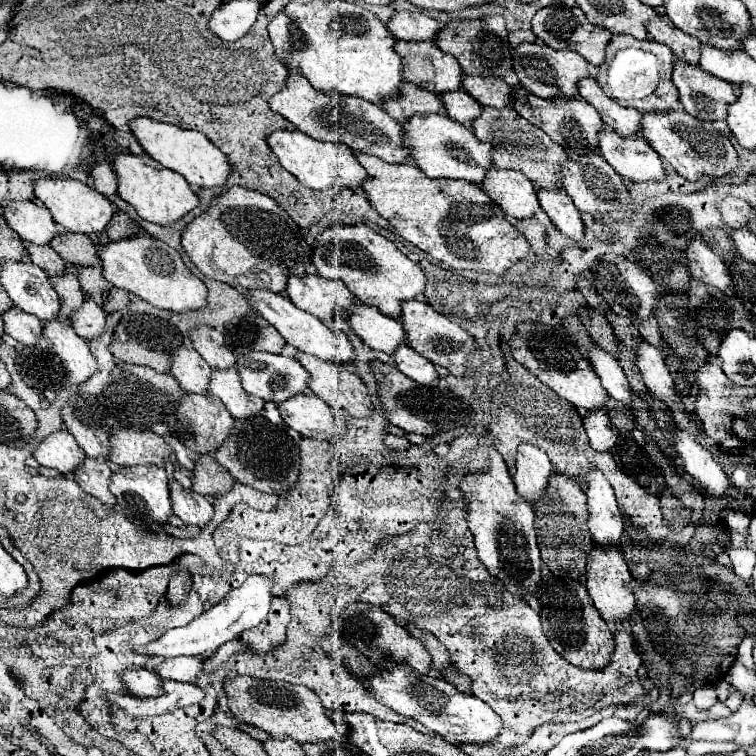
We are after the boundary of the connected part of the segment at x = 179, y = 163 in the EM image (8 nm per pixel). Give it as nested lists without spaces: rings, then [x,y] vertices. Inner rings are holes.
[[[138,117],[130,123],[130,129],[134,133],[134,137],[138,139],[138,143],[144,147],[144,151],[156,159],[158,163],[162,163],[166,169],[178,171],[188,183],[190,187],[196,189],[222,189],[232,173],[232,165],[226,159],[226,155],[200,131],[188,131],[188,129],[180,129],[176,125],[168,125],[168,123],[158,123],[152,121],[148,117]]]

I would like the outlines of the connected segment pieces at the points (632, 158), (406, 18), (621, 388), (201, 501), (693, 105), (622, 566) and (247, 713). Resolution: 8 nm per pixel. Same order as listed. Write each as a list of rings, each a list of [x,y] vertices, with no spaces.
[[[606,129],[600,133],[602,157],[628,181],[664,181],[666,171],[660,155],[648,145],[644,137],[620,137]]]
[[[420,11],[396,13],[390,19],[388,29],[396,39],[404,39],[404,41],[432,41],[434,43],[440,33],[438,21],[420,13]]]
[[[598,345],[590,347],[590,359],[592,359],[594,371],[598,373],[602,385],[610,393],[610,397],[624,403],[626,407],[630,407],[634,393],[632,393],[632,387],[620,367],[620,363],[614,357],[610,357],[604,349],[600,349]]]
[[[176,481],[170,483],[170,499],[174,515],[178,515],[186,525],[202,527],[214,517],[214,505],[206,497],[194,493],[192,489],[184,489]]]
[[[676,59],[672,81],[680,93],[682,107],[702,121],[726,121],[726,109],[734,101],[734,87],[712,77],[696,65]]]
[[[594,547],[588,555],[588,565],[586,565],[586,587],[588,593],[594,601],[594,607],[600,611],[604,621],[612,621],[612,623],[622,623],[622,621],[630,621],[632,615],[636,613],[636,597],[634,591],[630,587],[630,571],[628,565],[622,557],[622,553],[618,549],[600,549]]]
[[[234,677],[224,683],[228,693],[230,711],[238,721],[264,729],[274,739],[294,739],[298,743],[320,743],[332,741],[336,735],[348,737],[350,727],[334,721],[330,711],[322,705],[320,697],[302,685],[292,685],[286,681],[262,681],[252,677]]]

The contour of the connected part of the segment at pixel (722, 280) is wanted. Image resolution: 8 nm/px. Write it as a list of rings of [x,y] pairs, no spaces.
[[[694,239],[690,243],[688,249],[688,265],[690,265],[690,273],[706,283],[712,285],[720,291],[726,291],[728,287],[732,287],[732,277],[728,273],[728,267],[720,261],[720,257],[716,257],[712,253],[712,249],[702,241],[702,239]]]

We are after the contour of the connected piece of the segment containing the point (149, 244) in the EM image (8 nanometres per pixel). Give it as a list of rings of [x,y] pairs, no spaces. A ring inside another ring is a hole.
[[[152,237],[122,239],[116,243],[98,245],[98,253],[102,259],[102,273],[112,285],[138,295],[140,299],[148,301],[158,309],[186,313],[208,305],[206,285],[196,275],[192,275],[192,271],[184,265],[176,249],[158,239]]]

